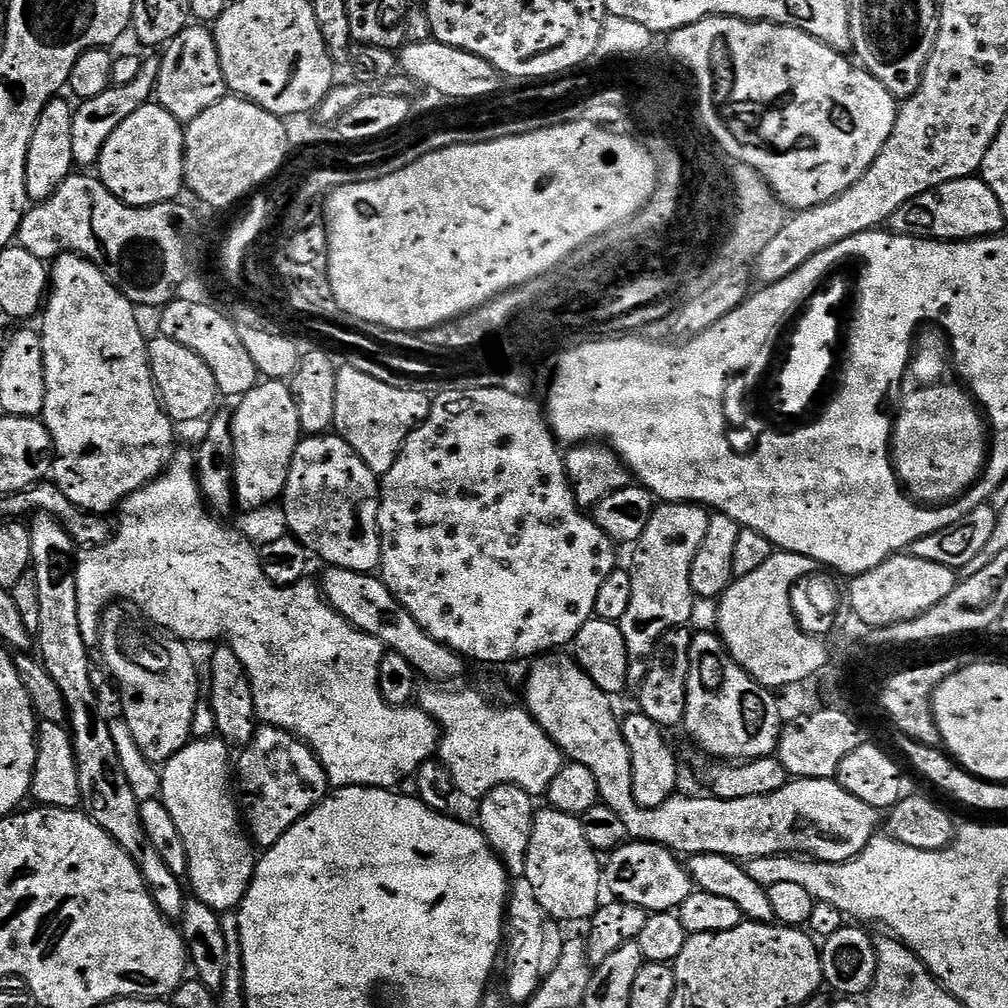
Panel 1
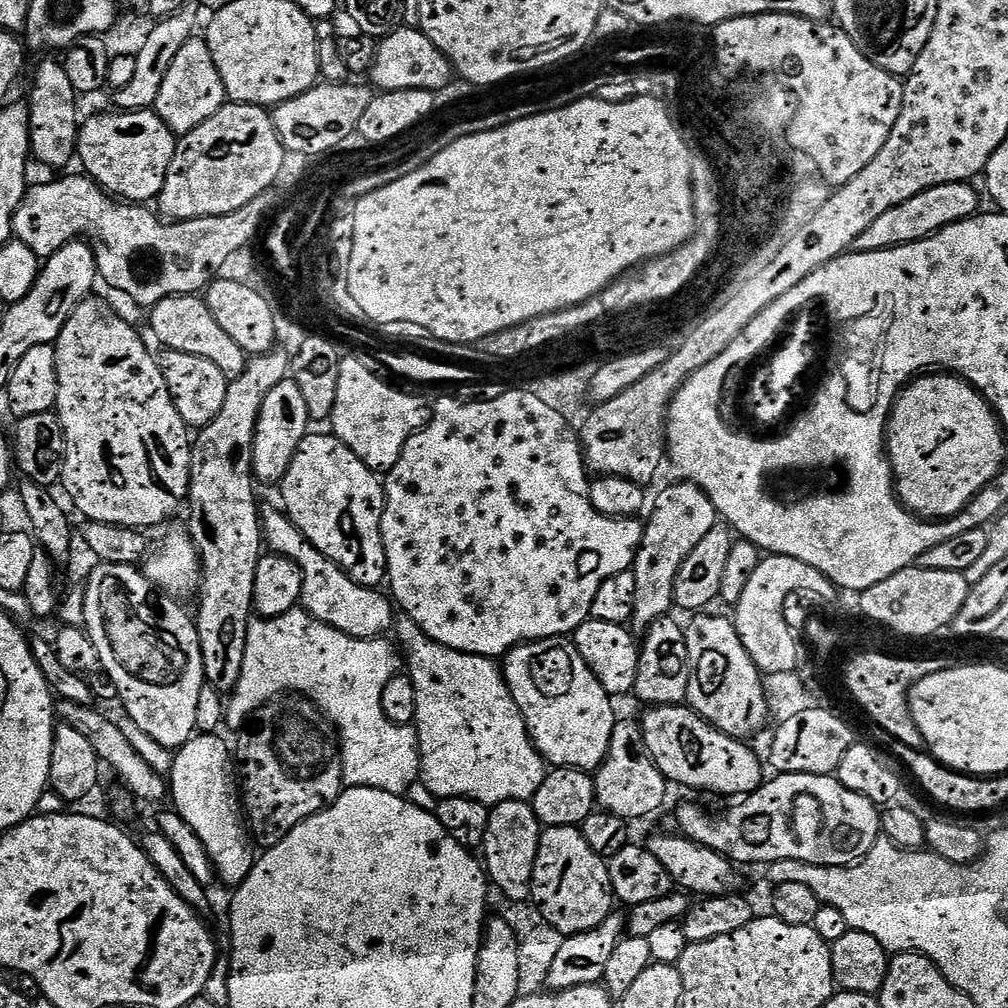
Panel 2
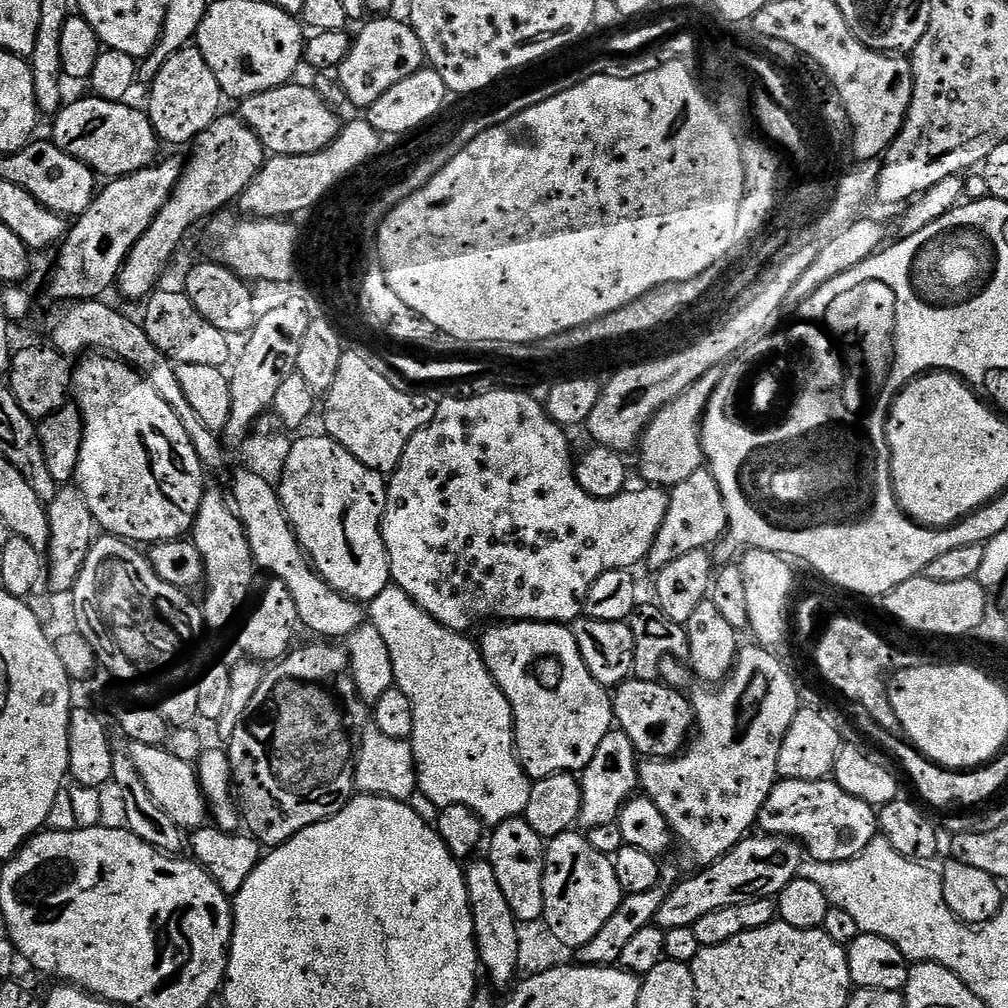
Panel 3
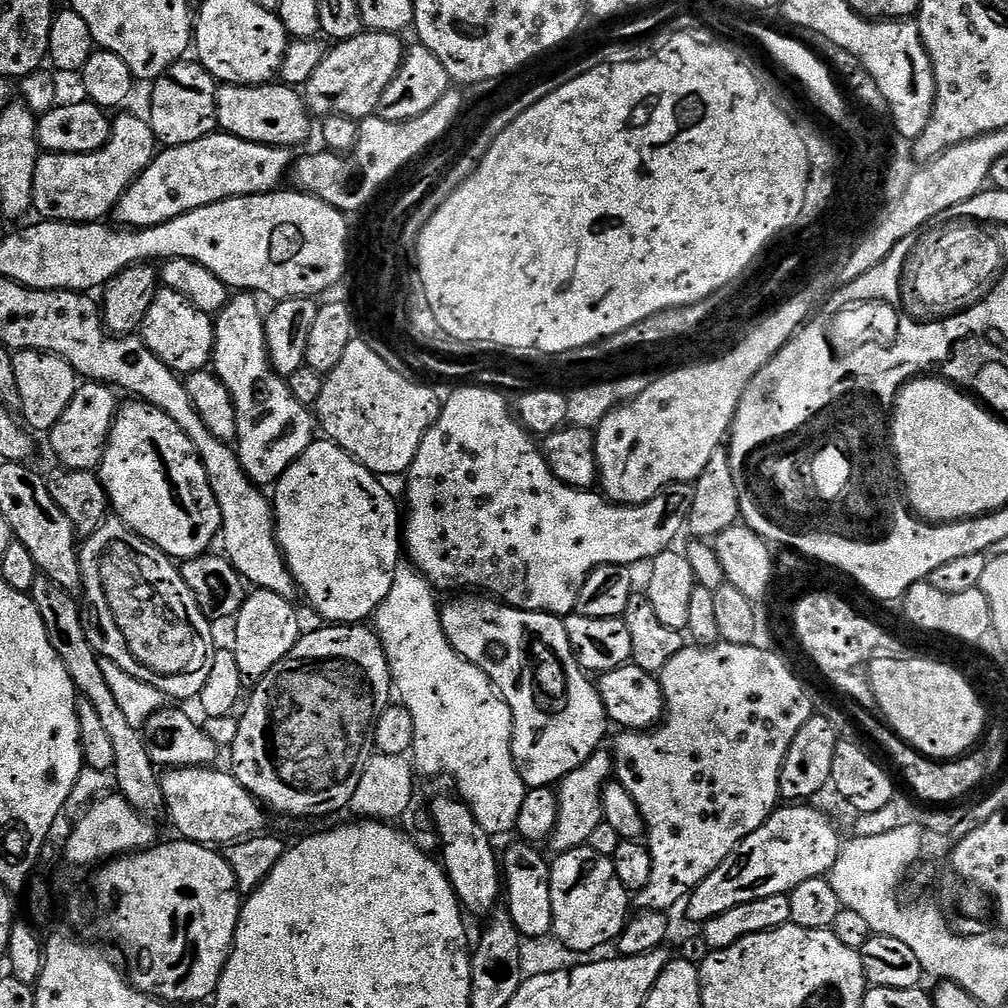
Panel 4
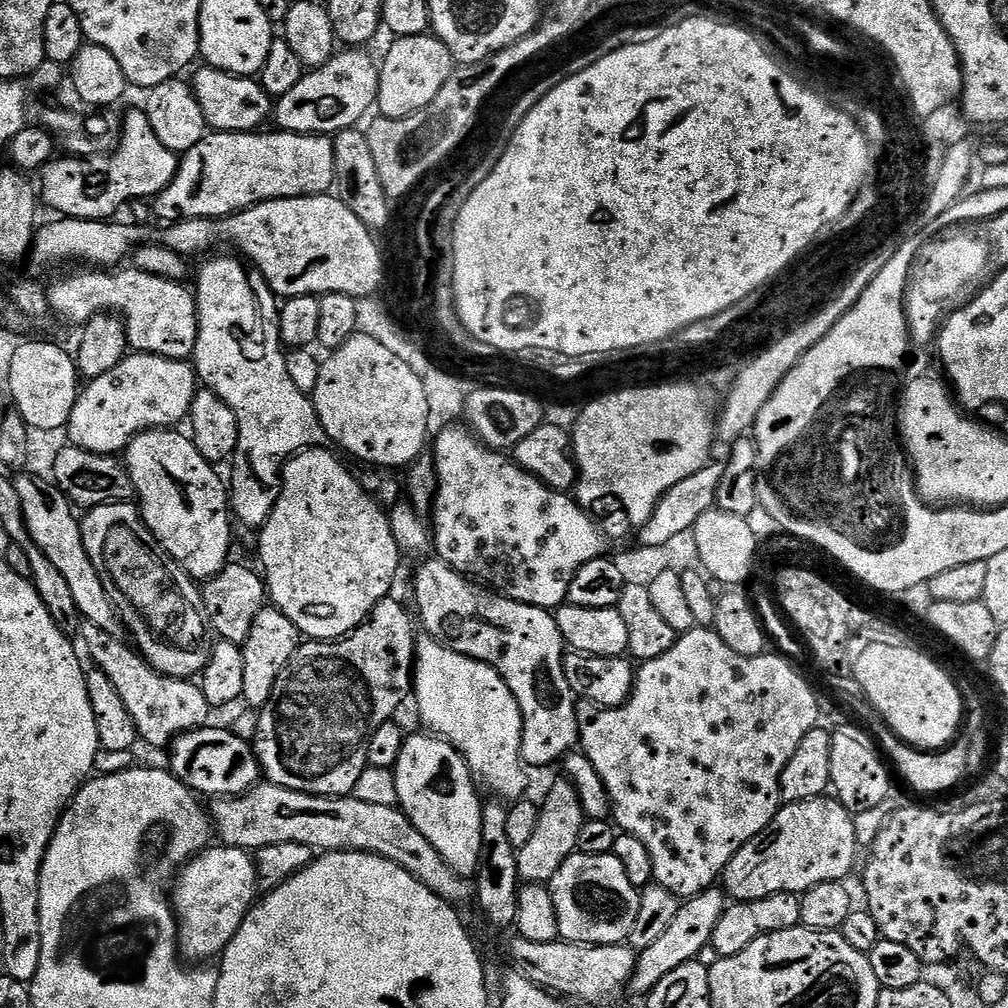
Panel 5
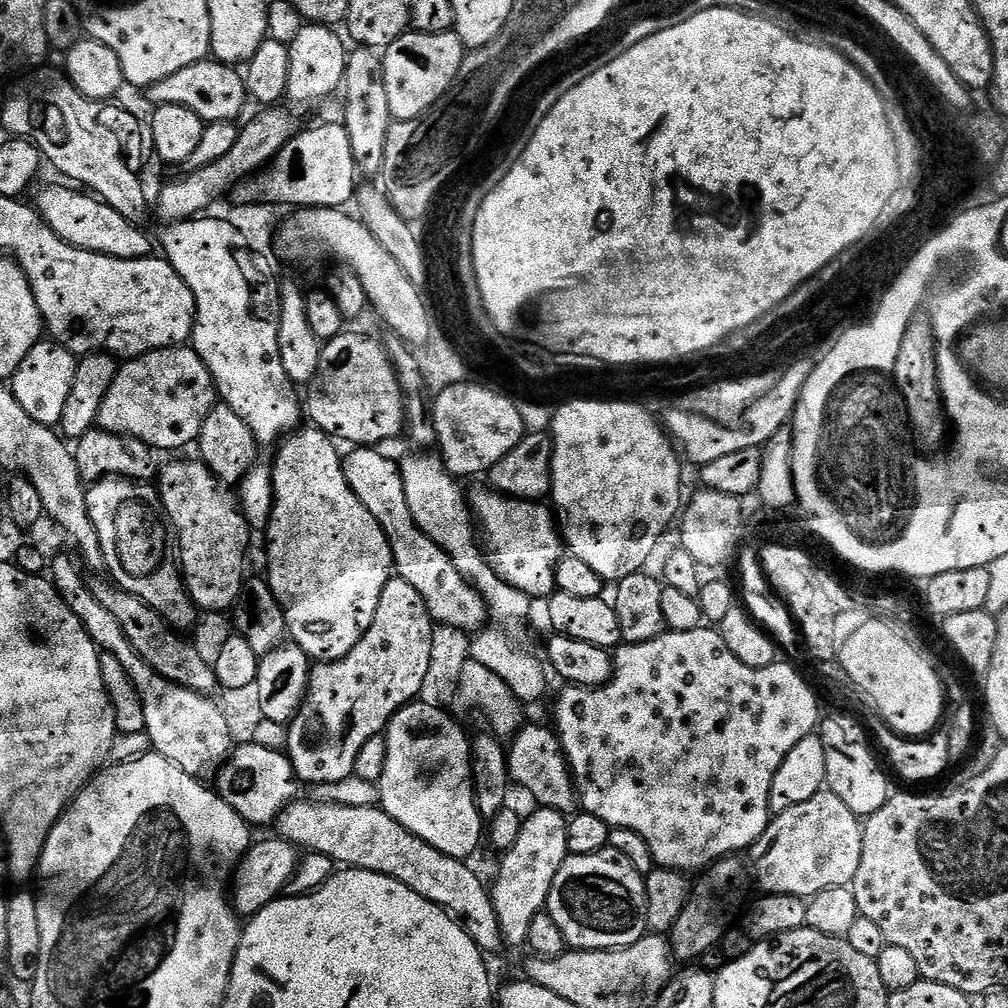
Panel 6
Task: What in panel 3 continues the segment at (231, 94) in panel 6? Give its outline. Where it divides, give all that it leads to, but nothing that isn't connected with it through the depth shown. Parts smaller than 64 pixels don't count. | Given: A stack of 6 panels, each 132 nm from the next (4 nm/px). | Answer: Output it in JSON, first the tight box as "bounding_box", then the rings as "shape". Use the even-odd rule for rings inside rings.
{"bounding_box":[238,82,342,156],"shape":[[[289,82],[274,90],[266,90],[262,94],[254,94],[239,101],[238,115],[240,119],[254,130],[254,134],[264,143],[265,149],[274,156],[289,156],[290,154],[314,154],[324,152],[340,136],[342,127],[341,113],[328,104],[316,92],[315,87]]]}

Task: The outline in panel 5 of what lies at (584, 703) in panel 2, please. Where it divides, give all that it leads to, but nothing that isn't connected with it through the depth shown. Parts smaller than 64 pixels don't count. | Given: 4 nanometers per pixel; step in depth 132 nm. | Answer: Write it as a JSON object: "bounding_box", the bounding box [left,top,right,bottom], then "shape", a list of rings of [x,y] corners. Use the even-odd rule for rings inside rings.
{"bounding_box":[416,558,580,768],"shape":[[[438,558],[425,559],[416,572],[416,608],[423,631],[440,644],[446,644],[458,654],[486,662],[510,686],[510,694],[518,698],[522,710],[522,754],[525,765],[544,768],[547,764],[563,761],[569,752],[577,747],[580,739],[576,706],[578,698],[572,693],[570,682],[566,682],[564,657],[566,645],[558,630],[555,615],[547,608],[530,606],[517,600],[507,600],[493,594],[487,587],[473,582],[469,577],[456,572]]]}

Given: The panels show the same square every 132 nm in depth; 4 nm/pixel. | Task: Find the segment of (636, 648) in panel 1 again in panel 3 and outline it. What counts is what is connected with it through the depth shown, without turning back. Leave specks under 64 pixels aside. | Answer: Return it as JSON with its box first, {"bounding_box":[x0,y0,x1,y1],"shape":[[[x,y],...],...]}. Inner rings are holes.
{"bounding_box":[647,466,728,570],"shape":[[[701,466],[682,482],[671,485],[668,492],[666,518],[658,530],[658,538],[654,538],[654,546],[650,546],[647,567],[659,570],[670,566],[678,558],[690,554],[690,550],[711,549],[722,535],[728,532],[728,515],[726,502],[722,498],[722,490],[718,490],[718,482],[714,478],[711,467]]]}

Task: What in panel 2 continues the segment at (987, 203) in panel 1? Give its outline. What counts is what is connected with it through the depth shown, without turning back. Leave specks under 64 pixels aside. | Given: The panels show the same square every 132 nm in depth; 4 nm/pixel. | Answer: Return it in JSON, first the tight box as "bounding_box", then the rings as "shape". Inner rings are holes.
{"bounding_box":[854,183,980,252],"shape":[[[971,183],[943,184],[930,190],[922,190],[922,194],[914,194],[914,198],[906,198],[902,206],[894,206],[894,210],[886,210],[872,223],[866,231],[858,234],[854,245],[857,252],[877,252],[887,248],[897,248],[900,244],[909,244],[933,236],[936,232],[943,233],[946,226],[967,222],[977,215],[980,196],[972,189]]]}

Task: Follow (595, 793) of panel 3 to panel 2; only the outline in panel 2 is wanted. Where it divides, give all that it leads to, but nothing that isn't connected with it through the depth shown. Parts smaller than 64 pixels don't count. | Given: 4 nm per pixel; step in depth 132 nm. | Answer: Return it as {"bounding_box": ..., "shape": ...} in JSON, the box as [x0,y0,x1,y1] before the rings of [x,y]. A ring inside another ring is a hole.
{"bounding_box":[595,719,669,822],"shape":[[[617,719],[614,734],[610,734],[608,753],[604,761],[595,769],[596,803],[603,811],[618,814],[618,818],[635,822],[652,816],[664,804],[668,796],[669,781],[665,780],[662,770],[650,758],[646,750],[646,738],[642,734],[640,720]]]}

